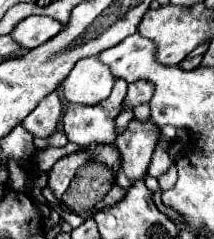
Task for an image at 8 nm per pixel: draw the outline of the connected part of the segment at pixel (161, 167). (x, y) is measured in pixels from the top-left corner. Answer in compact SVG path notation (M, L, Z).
M158 142L156 150L154 150L154 156L152 156L152 162L150 162L150 168L148 168L148 174L158 178L170 168L170 164L172 164L172 160L170 160L170 154L168 154L166 146L162 142Z

